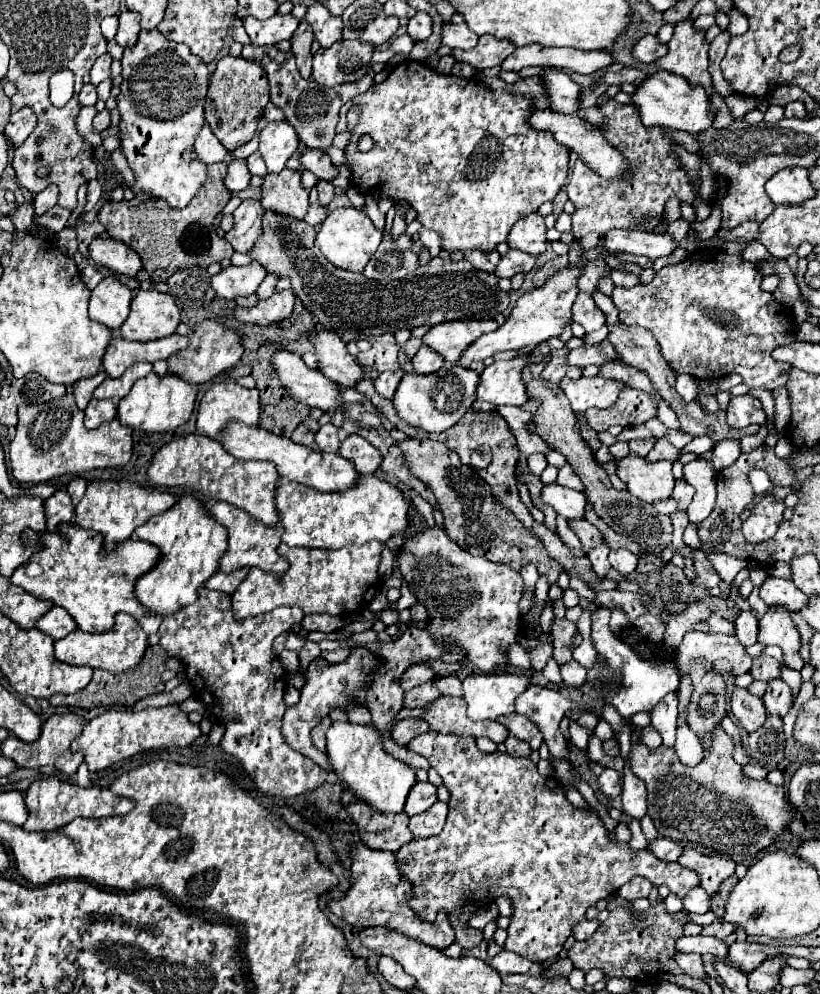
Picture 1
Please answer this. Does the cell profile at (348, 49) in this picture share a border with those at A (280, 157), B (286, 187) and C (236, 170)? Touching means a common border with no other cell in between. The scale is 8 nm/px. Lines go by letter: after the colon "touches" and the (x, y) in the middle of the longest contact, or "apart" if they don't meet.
A: apart
B: apart
C: apart

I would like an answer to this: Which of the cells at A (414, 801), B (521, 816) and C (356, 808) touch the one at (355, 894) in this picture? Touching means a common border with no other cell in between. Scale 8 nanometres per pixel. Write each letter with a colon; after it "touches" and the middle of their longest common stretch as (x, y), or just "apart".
A: apart
B: touches (412, 907)
C: touches (377, 849)

